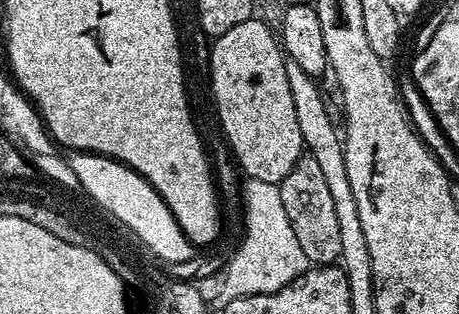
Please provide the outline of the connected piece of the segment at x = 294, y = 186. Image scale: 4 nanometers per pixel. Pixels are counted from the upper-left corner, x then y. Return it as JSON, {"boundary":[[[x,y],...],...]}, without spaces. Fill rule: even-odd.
{"boundary":[[[303,154],[292,165],[288,177],[278,184],[280,202],[284,204],[284,213],[288,213],[288,222],[292,224],[292,233],[304,249],[304,257],[310,265],[330,265],[341,256],[340,225],[336,221],[336,208],[332,206],[328,185],[316,157]]]}

